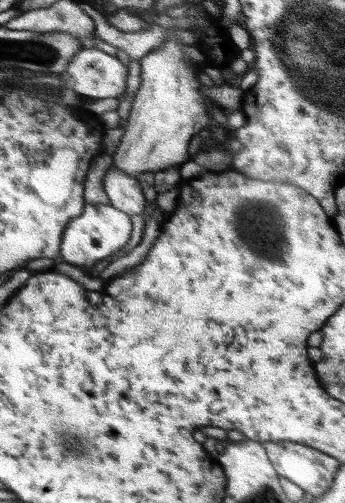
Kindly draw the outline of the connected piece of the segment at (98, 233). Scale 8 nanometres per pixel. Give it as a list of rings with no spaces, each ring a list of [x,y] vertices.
[[[85,203],[83,212],[69,221],[62,237],[60,259],[74,265],[93,266],[99,260],[106,259],[118,253],[122,247],[128,245],[132,235],[132,222],[130,215],[101,203]]]

